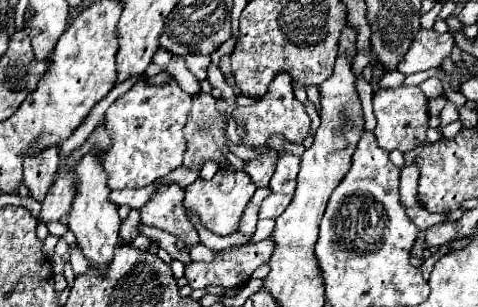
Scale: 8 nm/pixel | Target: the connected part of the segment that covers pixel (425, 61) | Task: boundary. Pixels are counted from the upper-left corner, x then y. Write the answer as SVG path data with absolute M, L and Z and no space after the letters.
M420 29L412 39L412 47L404 55L404 61L400 61L398 71L404 75L412 75L418 71L440 67L442 59L452 53L452 47L454 47L454 37L450 33Z

